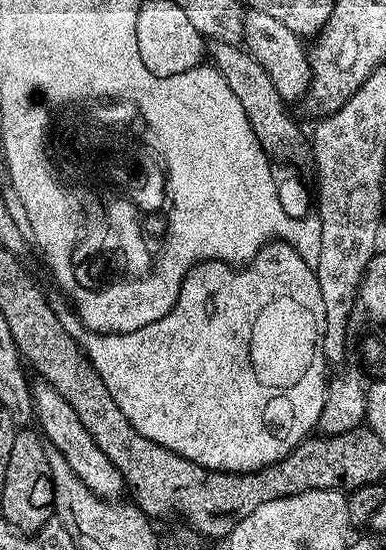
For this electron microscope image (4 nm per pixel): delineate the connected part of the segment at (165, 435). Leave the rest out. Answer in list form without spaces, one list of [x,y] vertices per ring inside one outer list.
[[[273,240],[243,266],[233,267],[220,260],[203,260],[194,265],[182,282],[182,290],[170,314],[158,318],[158,322],[150,322],[150,326],[142,326],[142,330],[130,330],[126,334],[101,333],[86,341],[83,351],[85,356],[92,359],[98,378],[106,382],[110,398],[114,398],[114,403],[118,405],[118,410],[122,410],[126,422],[130,422],[130,426],[134,426],[138,434],[215,472],[253,472],[286,458],[286,454],[290,454],[290,450],[294,450],[313,435],[314,429],[319,425],[324,394],[329,384],[329,377],[324,376],[326,361],[322,350],[325,326],[326,310],[322,303],[322,290],[318,290],[316,270],[302,262],[299,254],[283,240]]]

